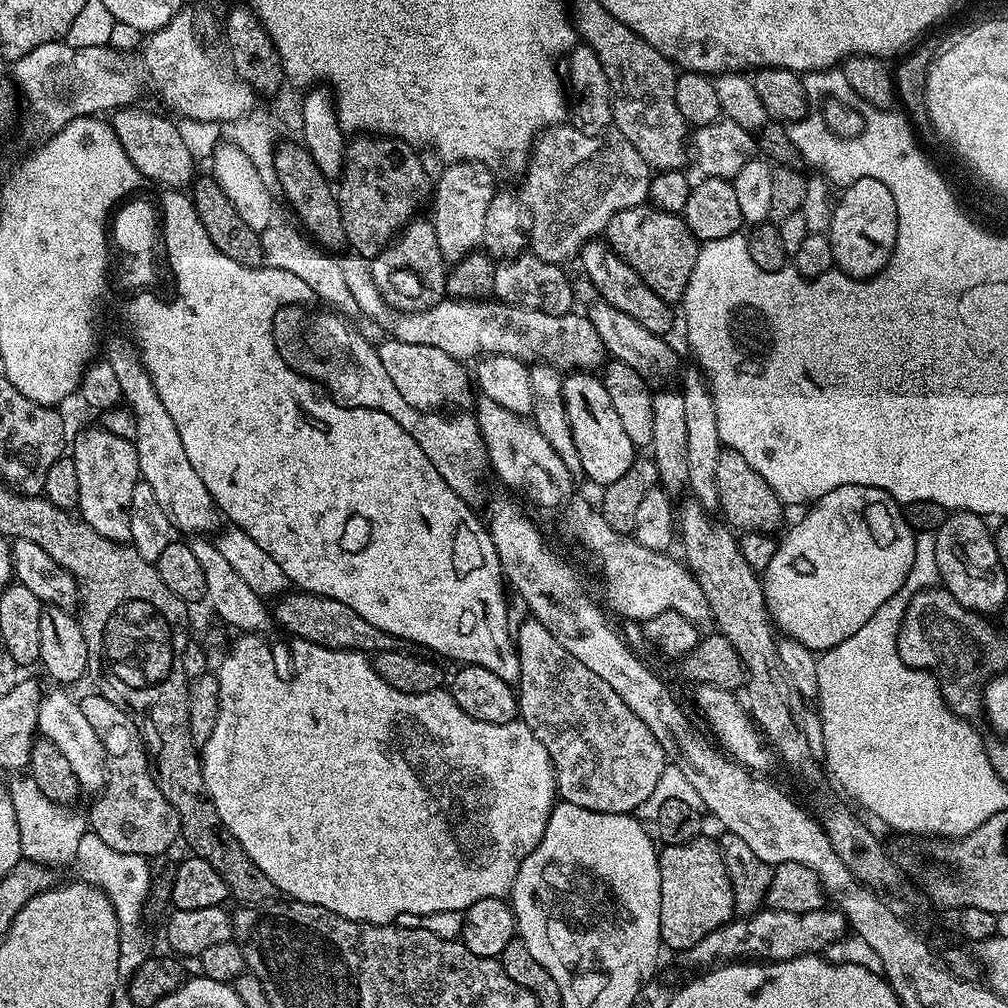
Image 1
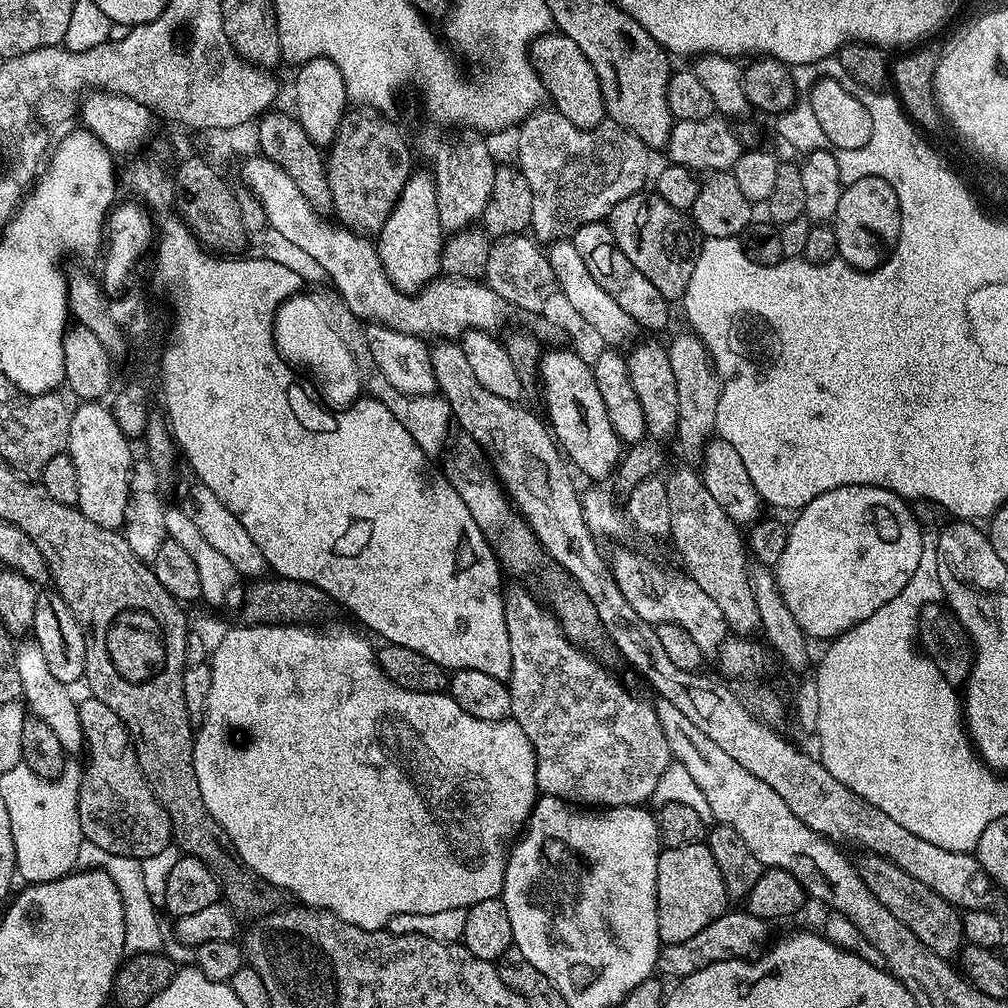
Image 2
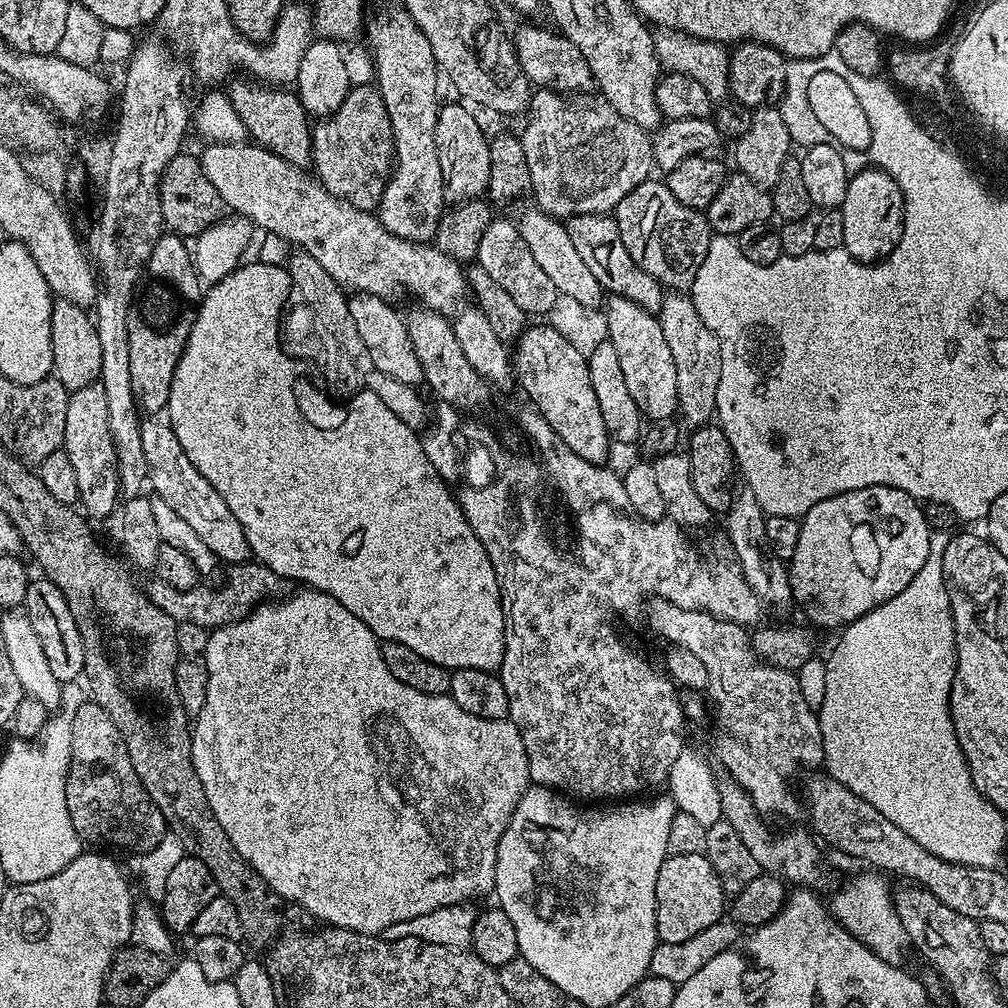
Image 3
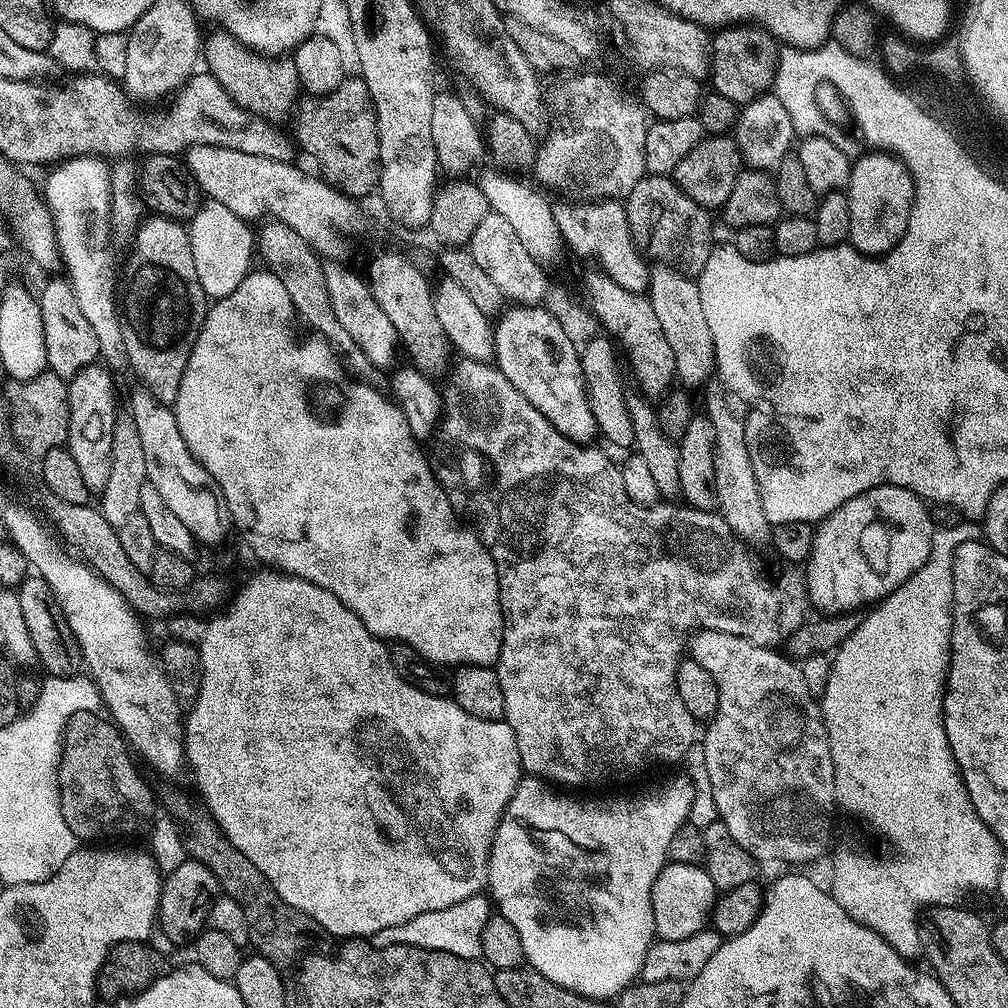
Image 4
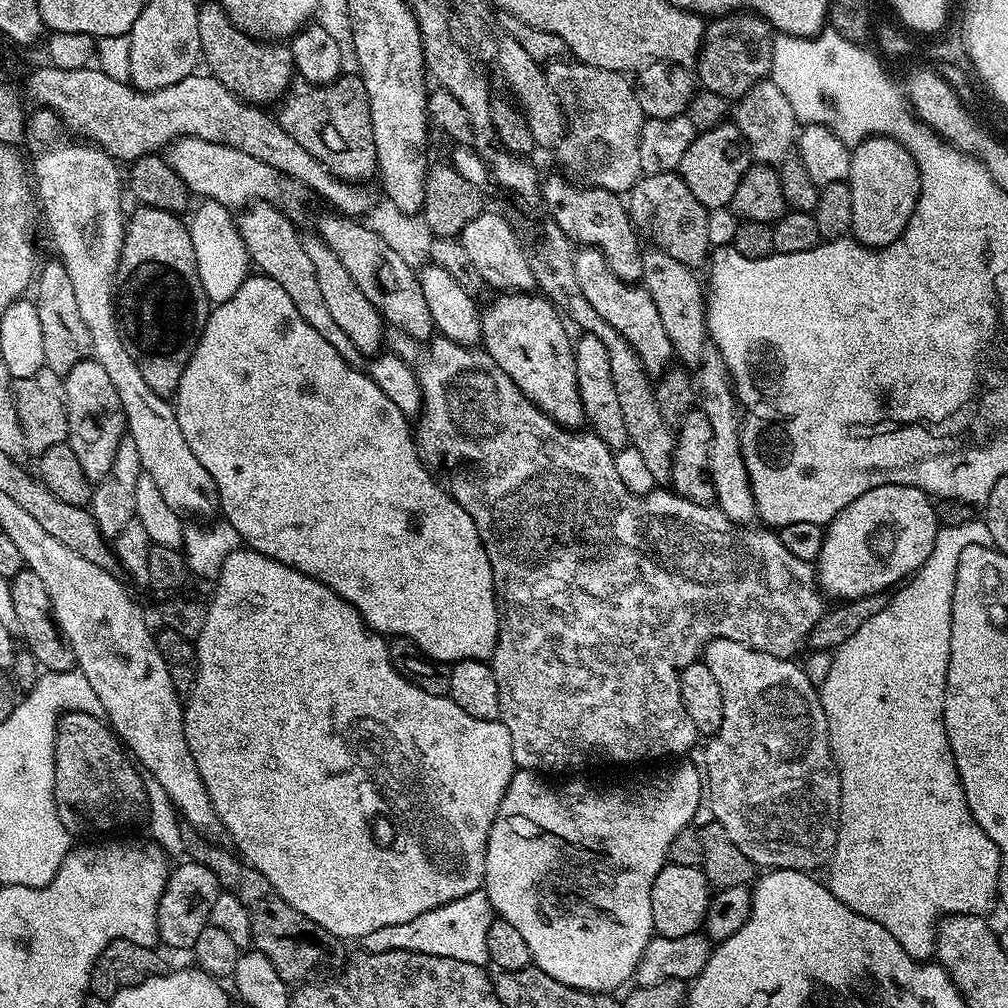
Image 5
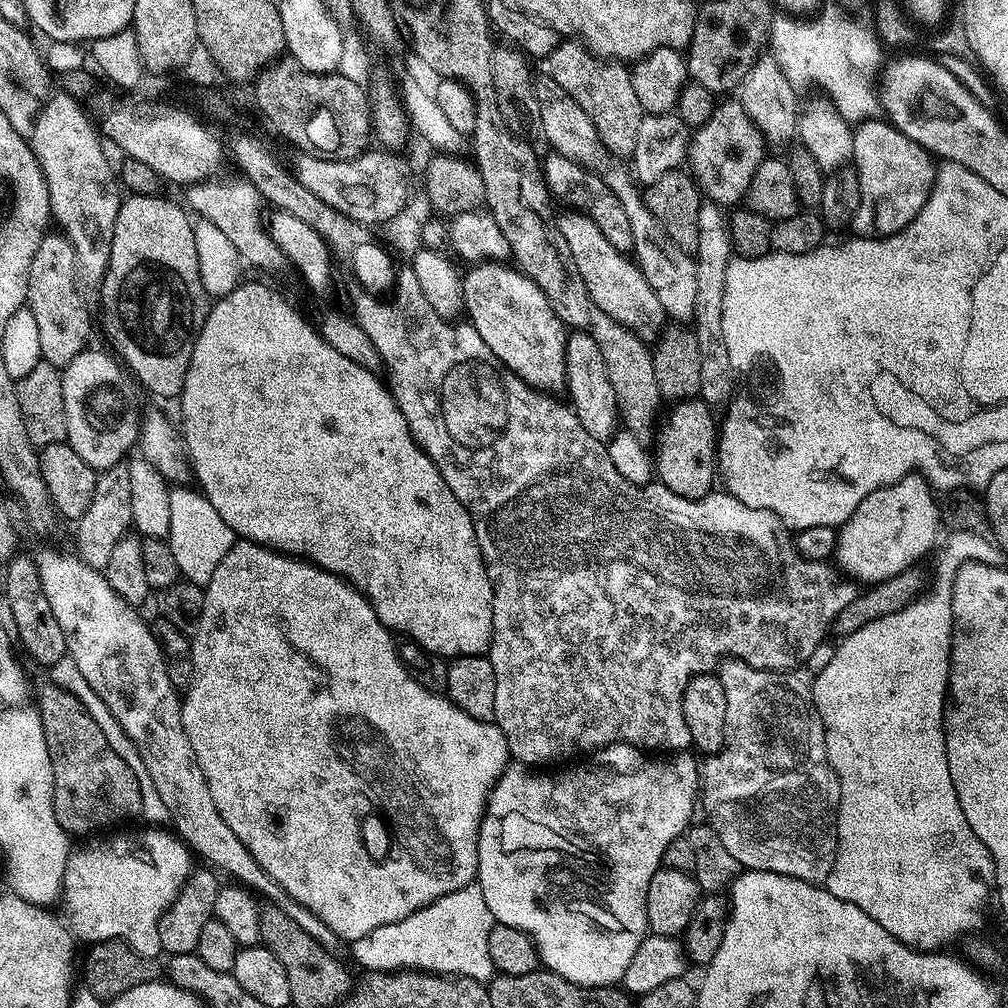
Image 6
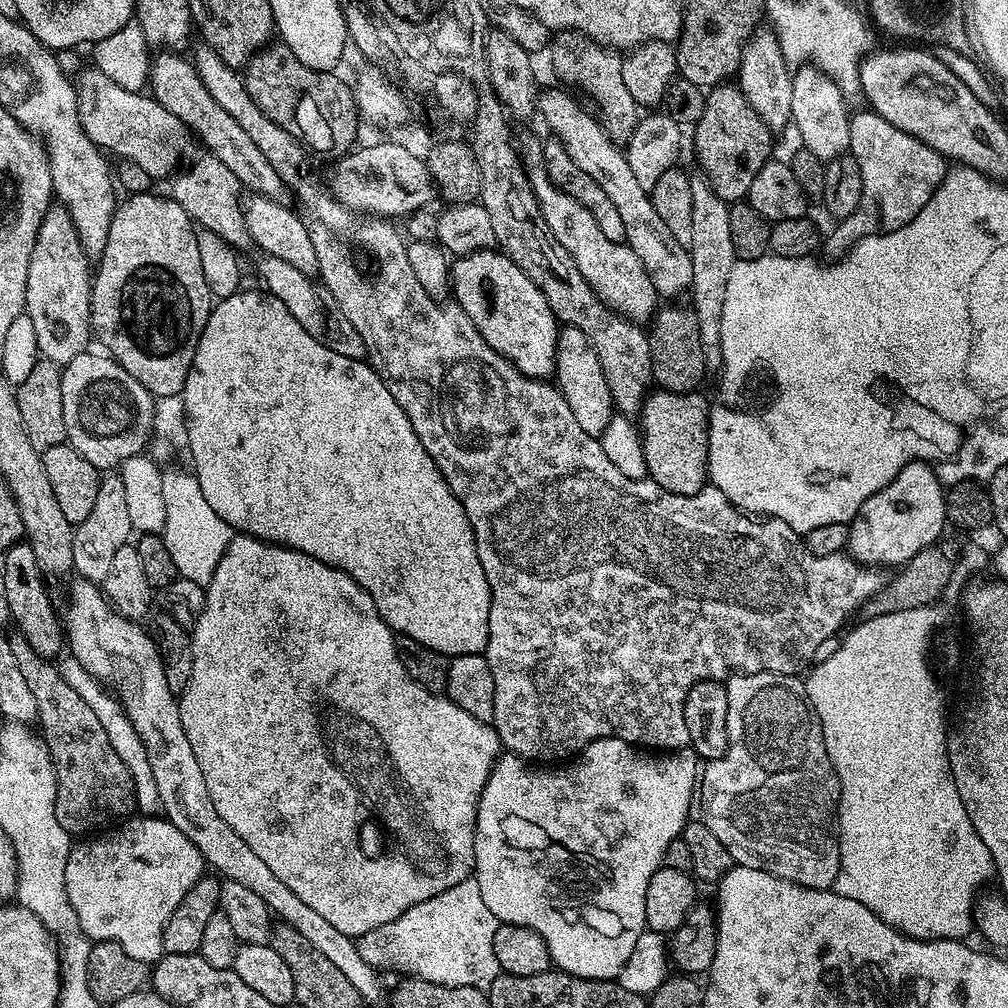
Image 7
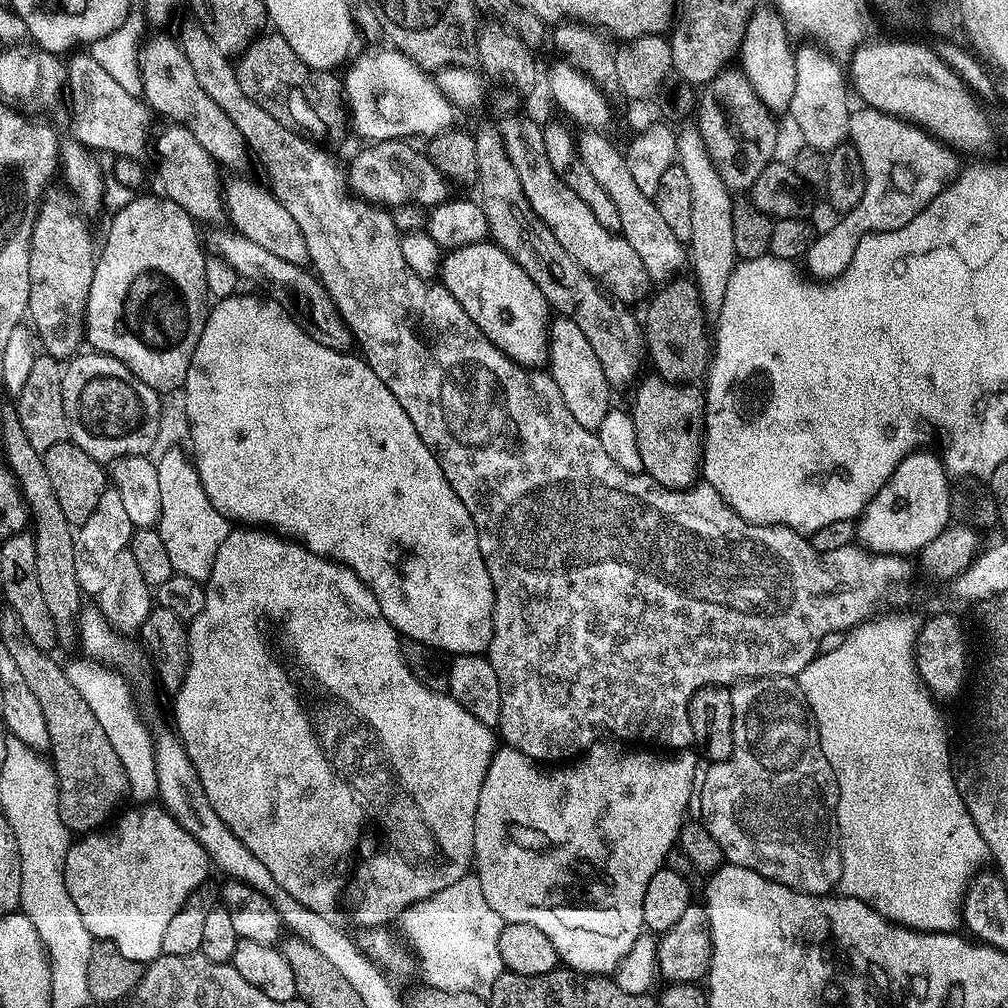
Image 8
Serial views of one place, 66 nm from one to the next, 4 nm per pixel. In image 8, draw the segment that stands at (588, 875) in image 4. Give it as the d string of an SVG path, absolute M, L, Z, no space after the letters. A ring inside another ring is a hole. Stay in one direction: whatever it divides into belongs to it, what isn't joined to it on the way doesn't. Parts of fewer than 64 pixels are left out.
M601 742L592 745L579 759L567 766L548 767L541 766L537 761L513 748L497 747L486 770L486 778L482 782L482 794L478 794L478 810L474 814L474 875L482 882L482 894L486 894L486 901L507 923L526 922L526 926L538 926L538 930L542 930L542 934L546 934L546 938L554 942L554 950L558 950L561 961L567 967L574 972L583 972L589 976L615 973L618 962L626 958L630 946L634 946L634 942L645 931L642 898L646 898L646 886L650 886L650 878L654 878L656 871L665 867L668 853L677 847L680 828L686 823L684 811L687 810L691 800L693 803L694 785L698 780L698 772L696 776L698 756L695 751L676 750L671 754L661 754L656 750L623 752L620 748L623 747Z

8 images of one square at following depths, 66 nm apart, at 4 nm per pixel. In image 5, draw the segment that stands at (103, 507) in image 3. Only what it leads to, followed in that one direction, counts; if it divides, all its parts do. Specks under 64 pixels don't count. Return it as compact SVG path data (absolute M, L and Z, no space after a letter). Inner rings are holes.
M95 358L78 362L64 376L64 389L68 403L68 439L67 443L78 454L78 462L82 470L86 470L86 478L93 482L100 480L110 470L110 462L114 462L114 454L121 440L126 436L124 411L118 398L118 390L114 390L114 382L110 382L110 374Z

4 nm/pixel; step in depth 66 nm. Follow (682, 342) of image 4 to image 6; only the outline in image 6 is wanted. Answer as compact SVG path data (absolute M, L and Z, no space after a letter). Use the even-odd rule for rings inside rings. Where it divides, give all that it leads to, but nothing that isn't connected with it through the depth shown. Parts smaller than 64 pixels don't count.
M627 167L608 168L602 172L602 179L614 194L614 198L622 202L622 210L626 210L626 218L630 218L632 252L636 265L642 270L646 282L650 282L654 294L658 294L658 302L662 302L665 317L672 322L691 322L694 318L694 301L698 299L698 274L695 259L685 249L678 247L668 237L666 230L658 222L658 218L650 214L641 189Z

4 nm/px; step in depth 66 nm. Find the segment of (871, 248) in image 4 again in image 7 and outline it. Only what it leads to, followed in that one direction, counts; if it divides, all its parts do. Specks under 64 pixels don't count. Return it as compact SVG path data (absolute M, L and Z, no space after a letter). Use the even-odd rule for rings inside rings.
M871 110L853 115L849 122L847 151L862 170L862 202L848 220L839 225L841 249L847 250L855 241L877 232L893 232L906 226L930 202L946 175L945 157L926 142L898 130L886 118Z

